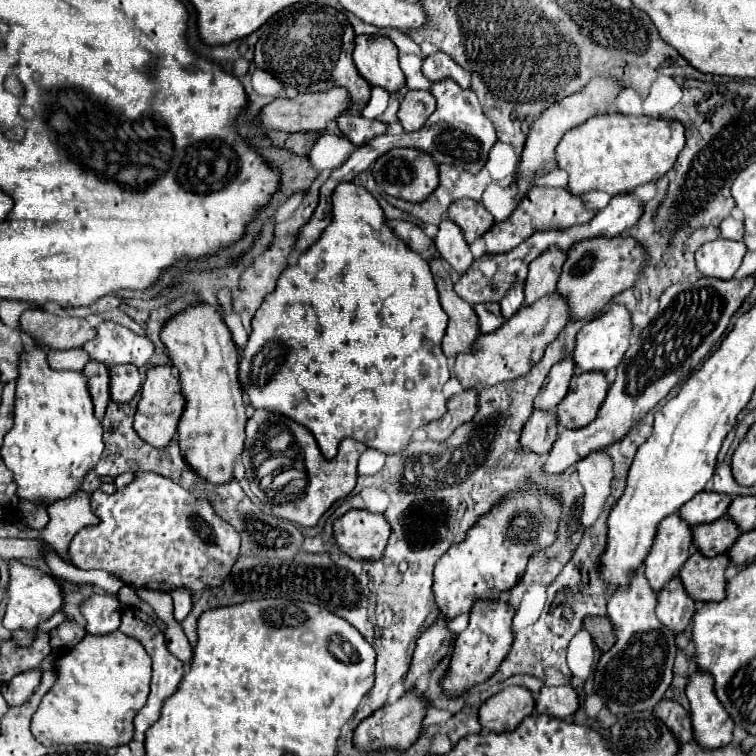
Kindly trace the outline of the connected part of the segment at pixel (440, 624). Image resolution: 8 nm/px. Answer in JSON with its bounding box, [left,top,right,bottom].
[404,617,452,691]

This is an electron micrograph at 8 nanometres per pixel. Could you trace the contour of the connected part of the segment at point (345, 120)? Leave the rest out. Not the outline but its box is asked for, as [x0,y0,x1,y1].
[336,113,386,145]

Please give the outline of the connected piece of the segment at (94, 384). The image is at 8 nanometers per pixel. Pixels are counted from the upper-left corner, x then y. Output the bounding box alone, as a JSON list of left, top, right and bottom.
[84,363,110,421]

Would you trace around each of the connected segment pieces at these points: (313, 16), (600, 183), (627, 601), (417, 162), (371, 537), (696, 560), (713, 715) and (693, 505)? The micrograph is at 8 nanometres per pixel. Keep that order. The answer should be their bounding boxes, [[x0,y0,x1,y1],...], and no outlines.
[[254,1,370,113],[556,113,684,195],[594,569,676,715],[372,149,438,203],[334,509,390,559],[680,551,728,601],[686,671,734,749],[678,491,732,525]]

